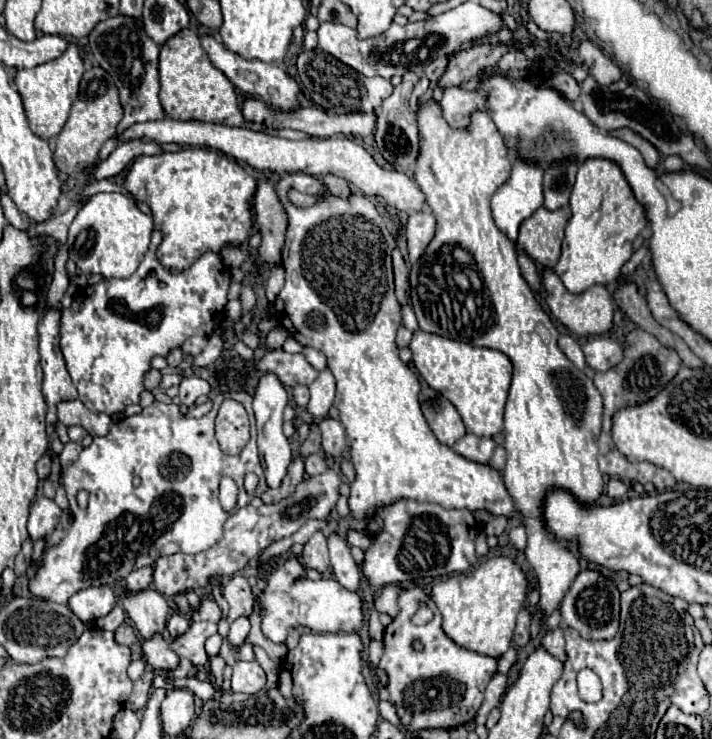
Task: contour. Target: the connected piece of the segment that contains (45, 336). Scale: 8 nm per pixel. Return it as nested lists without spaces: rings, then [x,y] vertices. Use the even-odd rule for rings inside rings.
[[[52,308],[38,324],[40,332],[40,356],[42,356],[42,370],[44,370],[44,400],[48,410],[54,410],[62,400],[78,398],[78,392],[70,380],[66,370],[64,356],[60,352],[60,310]]]

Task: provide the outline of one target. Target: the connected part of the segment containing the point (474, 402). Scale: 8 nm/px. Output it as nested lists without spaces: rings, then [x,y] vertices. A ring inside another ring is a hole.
[[[422,330],[414,332],[410,350],[414,354],[414,366],[424,376],[428,386],[442,392],[442,396],[456,406],[472,434],[492,438],[504,430],[504,406],[512,380],[512,362],[504,352],[448,340]]]

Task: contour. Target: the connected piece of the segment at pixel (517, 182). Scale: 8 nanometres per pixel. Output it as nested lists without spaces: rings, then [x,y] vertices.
[[[522,160],[514,162],[510,180],[498,188],[492,198],[492,214],[496,226],[516,242],[518,226],[522,220],[532,216],[542,206],[542,168],[536,164],[526,164]]]

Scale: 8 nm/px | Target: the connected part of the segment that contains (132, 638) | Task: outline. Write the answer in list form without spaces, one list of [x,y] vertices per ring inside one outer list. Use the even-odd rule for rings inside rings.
[[[122,624],[122,626],[116,630],[116,640],[118,640],[118,644],[126,644],[126,646],[140,644],[140,638],[138,638],[136,630],[134,630],[130,624]]]

